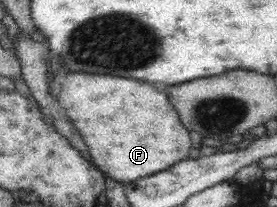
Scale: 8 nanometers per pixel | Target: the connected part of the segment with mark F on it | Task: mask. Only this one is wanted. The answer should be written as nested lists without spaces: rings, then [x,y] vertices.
[[[69,74],[61,84],[59,106],[77,122],[79,130],[89,134],[85,144],[95,156],[94,164],[113,180],[130,183],[157,174],[187,157],[192,147],[189,132],[181,126],[177,112],[167,106],[167,96],[153,90],[151,84],[91,74]]]

